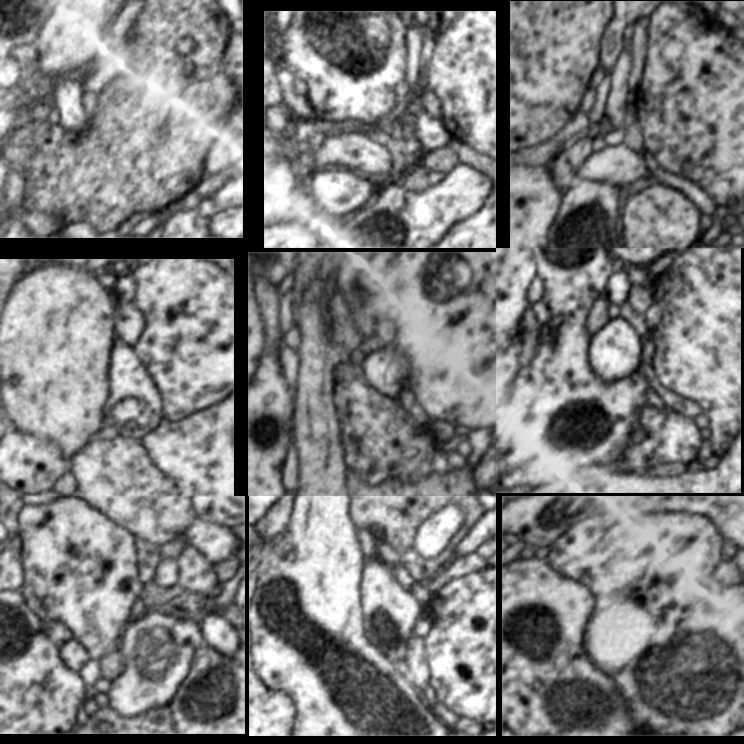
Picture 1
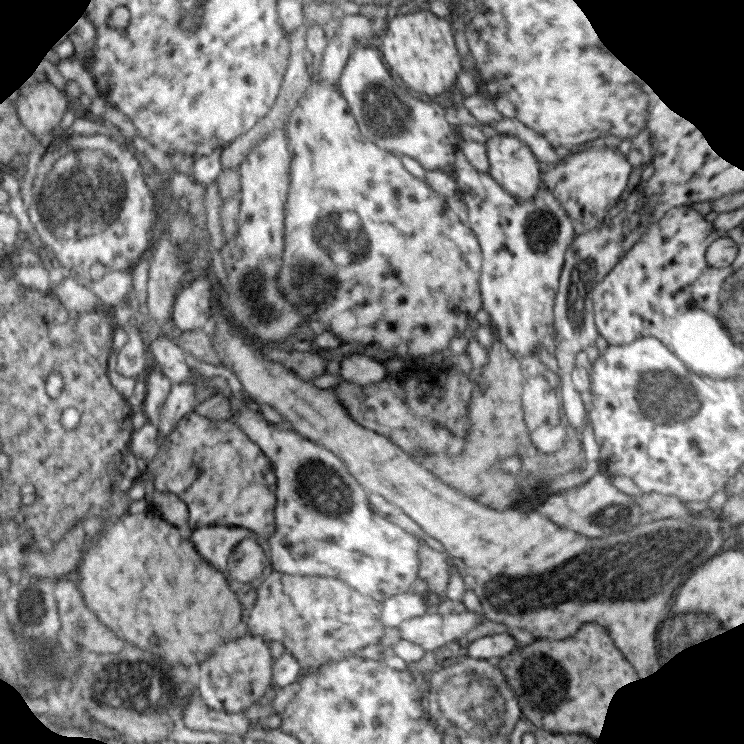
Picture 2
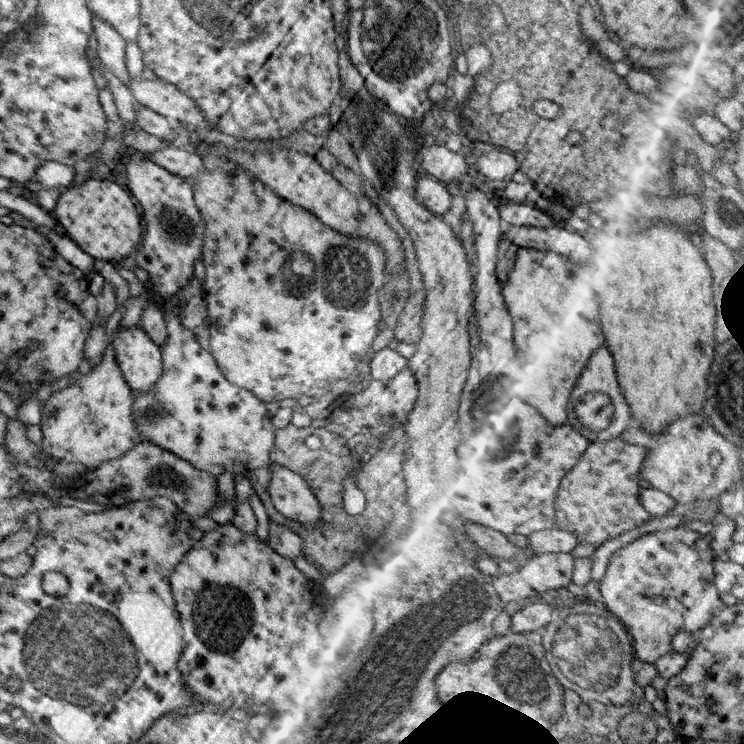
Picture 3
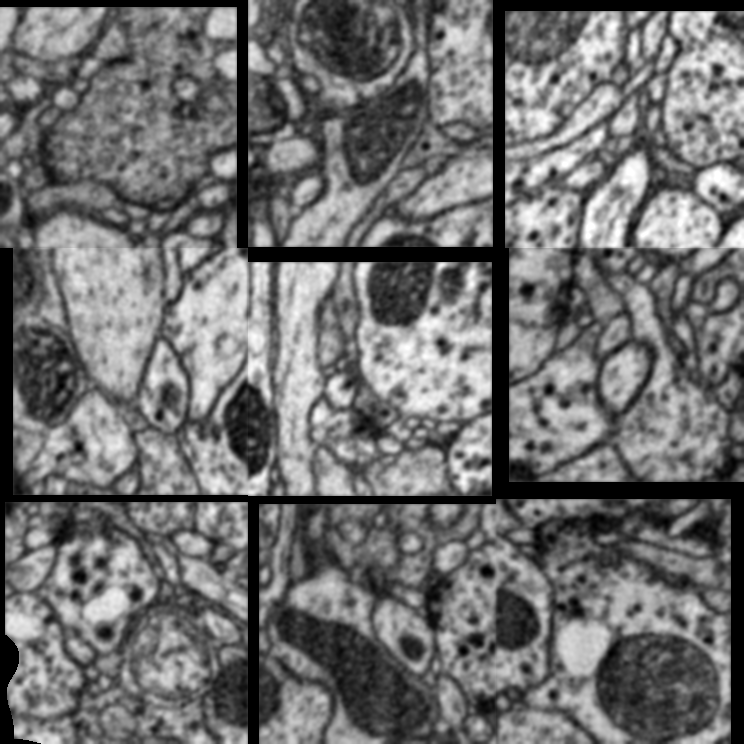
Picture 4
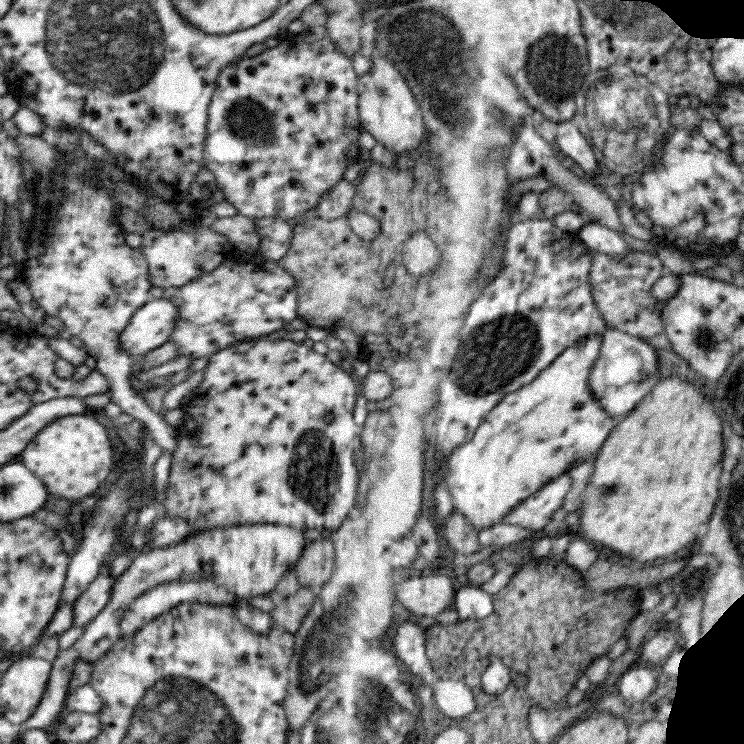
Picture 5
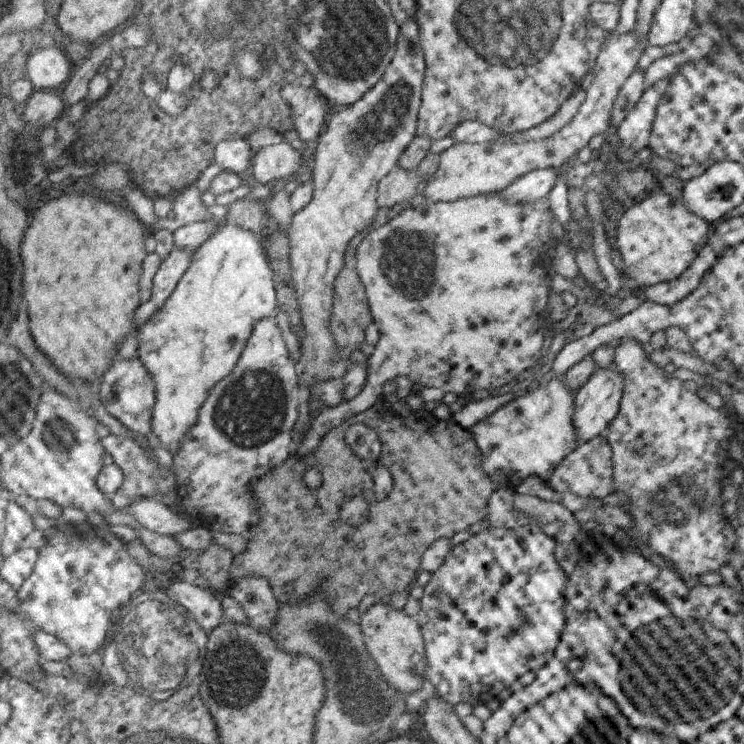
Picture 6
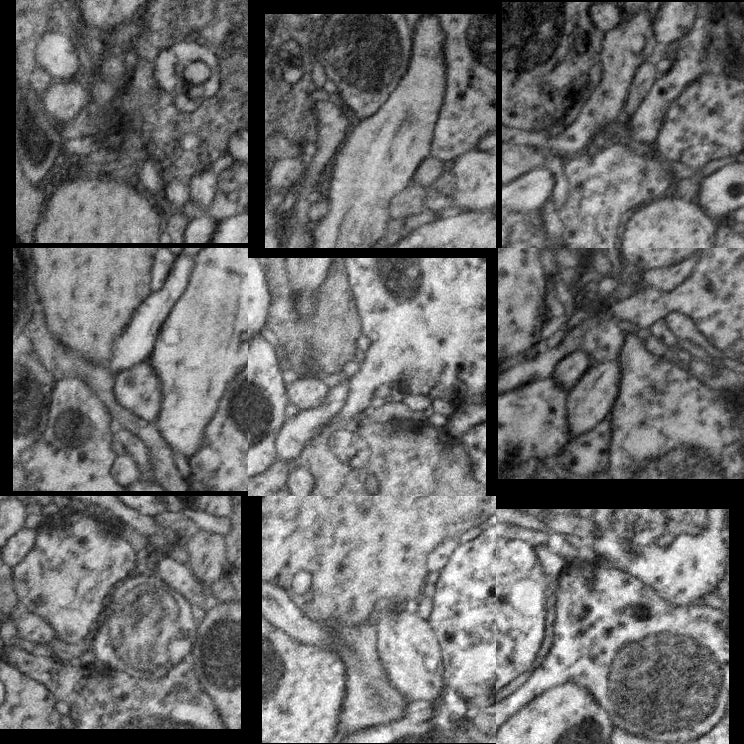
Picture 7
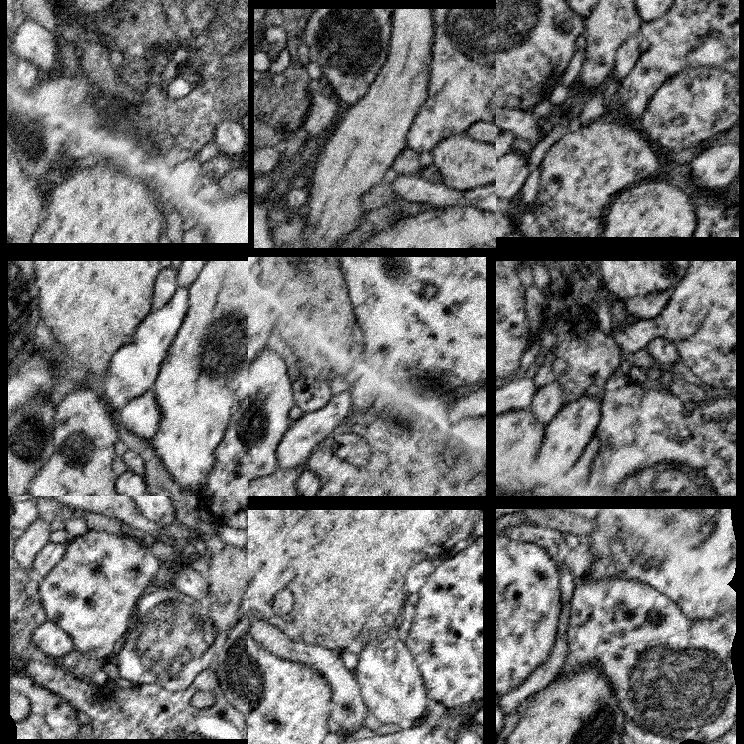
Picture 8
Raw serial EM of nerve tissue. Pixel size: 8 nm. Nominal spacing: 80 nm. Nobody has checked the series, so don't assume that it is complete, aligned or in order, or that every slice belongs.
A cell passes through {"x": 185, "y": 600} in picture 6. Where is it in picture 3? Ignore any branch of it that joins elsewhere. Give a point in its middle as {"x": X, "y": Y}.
{"x": 531, "y": 619}

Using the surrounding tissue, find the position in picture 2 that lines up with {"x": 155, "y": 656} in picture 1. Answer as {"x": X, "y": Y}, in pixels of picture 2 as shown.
{"x": 477, "y": 706}

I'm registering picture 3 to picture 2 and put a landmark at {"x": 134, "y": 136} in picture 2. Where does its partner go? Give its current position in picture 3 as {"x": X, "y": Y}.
{"x": 340, "y": 44}

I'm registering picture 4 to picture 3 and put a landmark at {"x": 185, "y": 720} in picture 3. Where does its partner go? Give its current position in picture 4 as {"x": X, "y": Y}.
{"x": 550, "y": 726}

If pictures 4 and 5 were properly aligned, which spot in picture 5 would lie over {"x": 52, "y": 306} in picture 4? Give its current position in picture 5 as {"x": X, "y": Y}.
{"x": 736, "y": 457}

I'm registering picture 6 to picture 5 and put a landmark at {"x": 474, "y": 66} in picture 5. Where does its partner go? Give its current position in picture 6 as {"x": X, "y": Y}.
{"x": 318, "y": 678}

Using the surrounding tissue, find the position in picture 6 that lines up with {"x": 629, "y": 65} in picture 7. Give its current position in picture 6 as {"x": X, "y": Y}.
{"x": 624, "y": 64}

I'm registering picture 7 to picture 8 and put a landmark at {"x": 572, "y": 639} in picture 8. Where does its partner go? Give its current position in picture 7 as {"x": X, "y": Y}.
{"x": 557, "y": 635}

